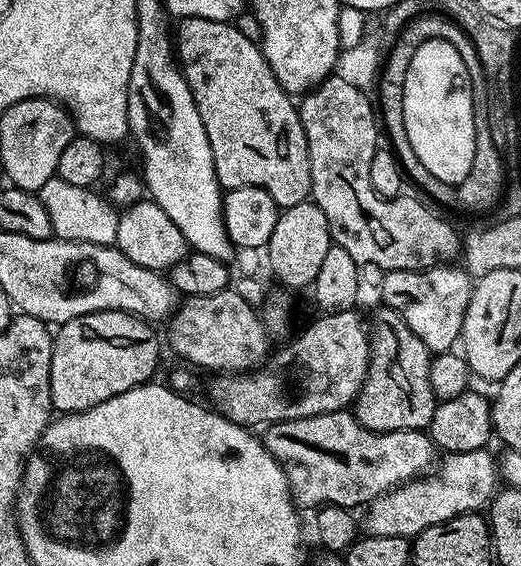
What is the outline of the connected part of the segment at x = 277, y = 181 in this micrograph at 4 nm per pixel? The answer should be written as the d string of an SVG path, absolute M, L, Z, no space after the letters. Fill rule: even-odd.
M184 17L175 28L175 55L189 84L211 142L215 174L222 189L259 186L271 194L278 209L304 204L311 196L309 143L305 137L302 113L293 105L294 97L279 86L258 41L236 28L236 23L211 18Z

